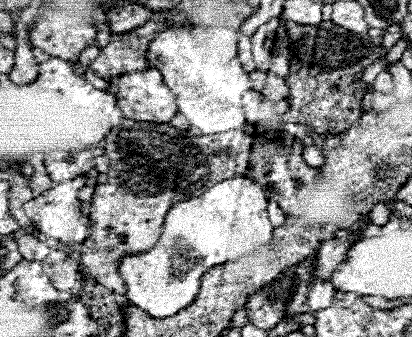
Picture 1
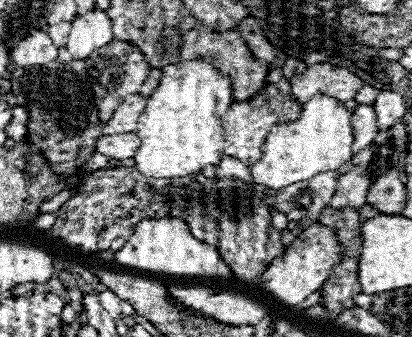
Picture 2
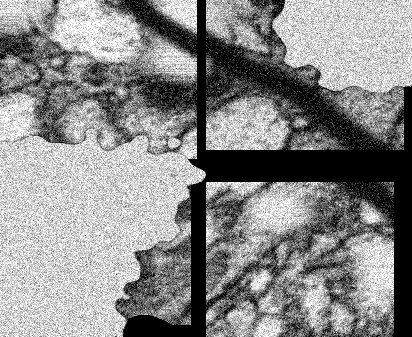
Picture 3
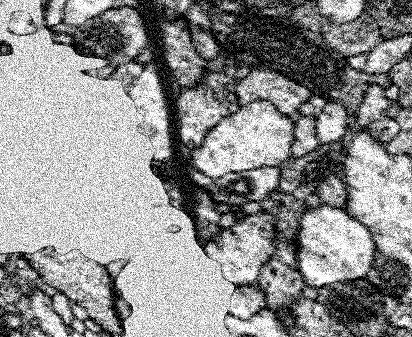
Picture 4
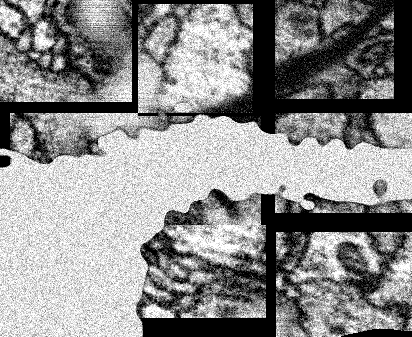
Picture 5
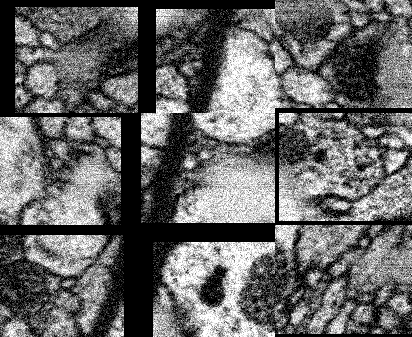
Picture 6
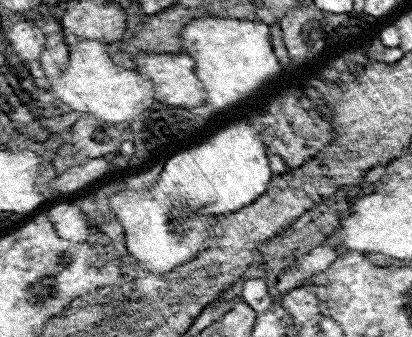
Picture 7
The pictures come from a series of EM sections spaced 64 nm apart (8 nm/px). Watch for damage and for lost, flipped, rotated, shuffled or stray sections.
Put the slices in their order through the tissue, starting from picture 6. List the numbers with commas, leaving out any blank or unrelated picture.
6, 5, 4, 2, 3, 7, 1

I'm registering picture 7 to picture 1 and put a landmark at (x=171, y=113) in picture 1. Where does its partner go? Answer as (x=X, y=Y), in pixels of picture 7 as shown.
(x=201, y=101)

